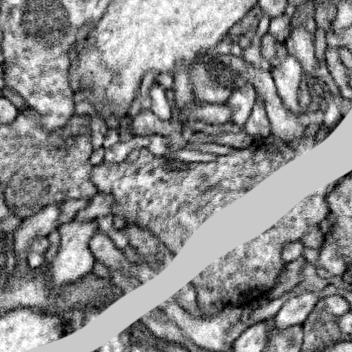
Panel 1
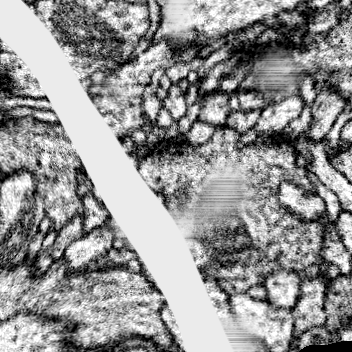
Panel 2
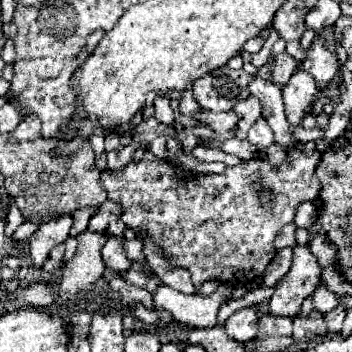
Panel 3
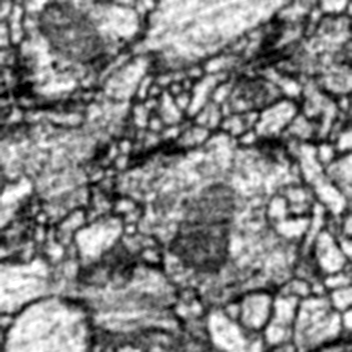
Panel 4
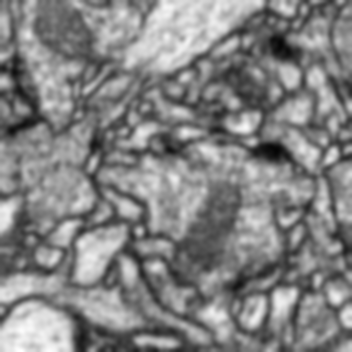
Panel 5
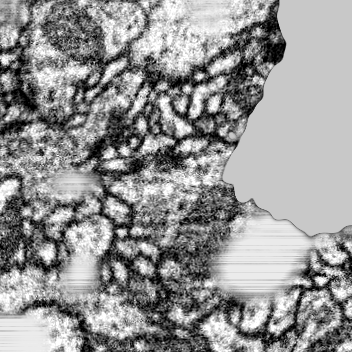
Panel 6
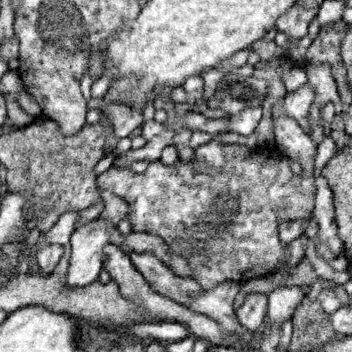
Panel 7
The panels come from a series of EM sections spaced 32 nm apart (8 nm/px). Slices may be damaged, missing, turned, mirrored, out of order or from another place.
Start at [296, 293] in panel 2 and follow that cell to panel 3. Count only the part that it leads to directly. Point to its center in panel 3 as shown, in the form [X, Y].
[242, 326]

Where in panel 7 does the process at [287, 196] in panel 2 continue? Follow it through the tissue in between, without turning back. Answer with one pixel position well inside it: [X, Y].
[288, 230]

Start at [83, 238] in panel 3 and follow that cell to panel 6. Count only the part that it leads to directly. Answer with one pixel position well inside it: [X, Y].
[85, 242]

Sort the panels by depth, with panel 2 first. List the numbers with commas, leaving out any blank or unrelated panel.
2, 4, 6, 5, 7, 1, 3

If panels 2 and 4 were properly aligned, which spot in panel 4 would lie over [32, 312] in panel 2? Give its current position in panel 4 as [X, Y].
[66, 292]

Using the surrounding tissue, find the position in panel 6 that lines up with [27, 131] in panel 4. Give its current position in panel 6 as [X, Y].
[20, 131]

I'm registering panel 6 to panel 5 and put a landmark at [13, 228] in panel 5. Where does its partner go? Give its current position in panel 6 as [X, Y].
[8, 212]

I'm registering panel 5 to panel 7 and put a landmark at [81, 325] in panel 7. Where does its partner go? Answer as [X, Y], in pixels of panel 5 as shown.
[80, 323]

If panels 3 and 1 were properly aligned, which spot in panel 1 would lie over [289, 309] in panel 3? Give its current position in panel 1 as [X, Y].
[298, 316]

